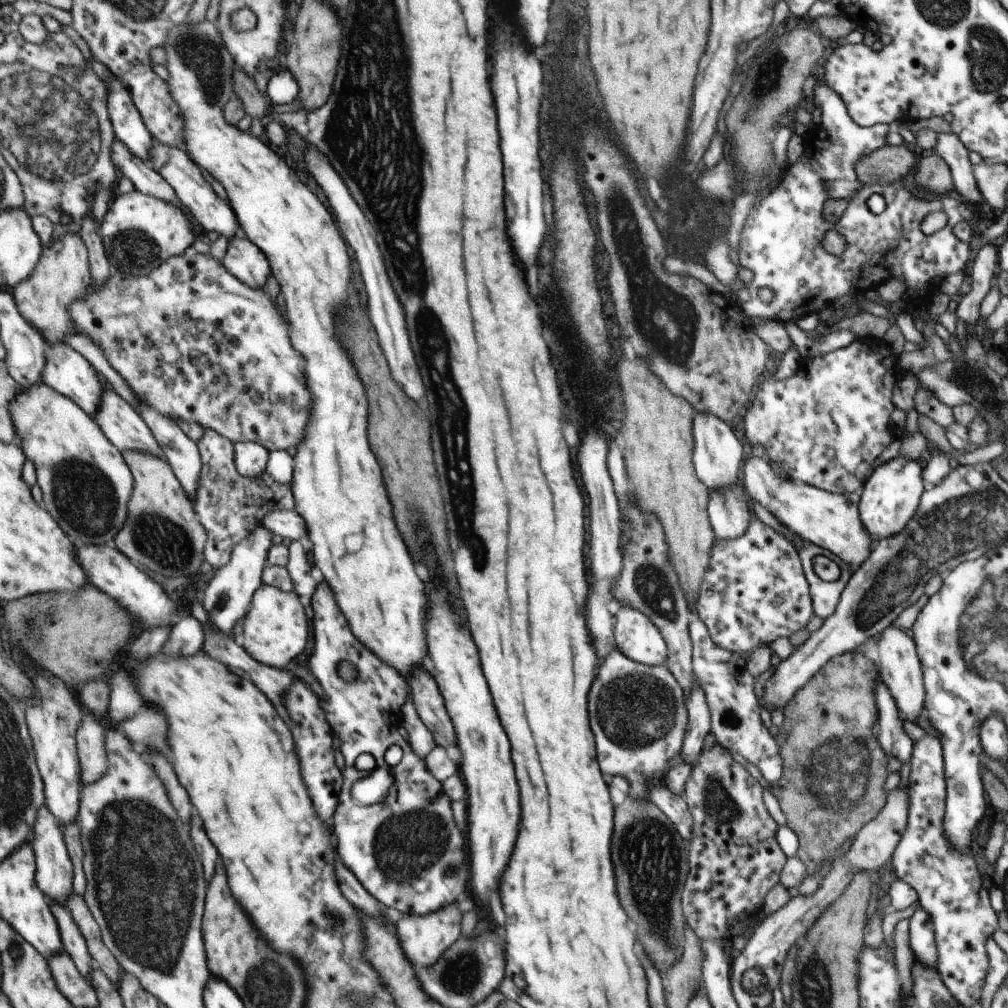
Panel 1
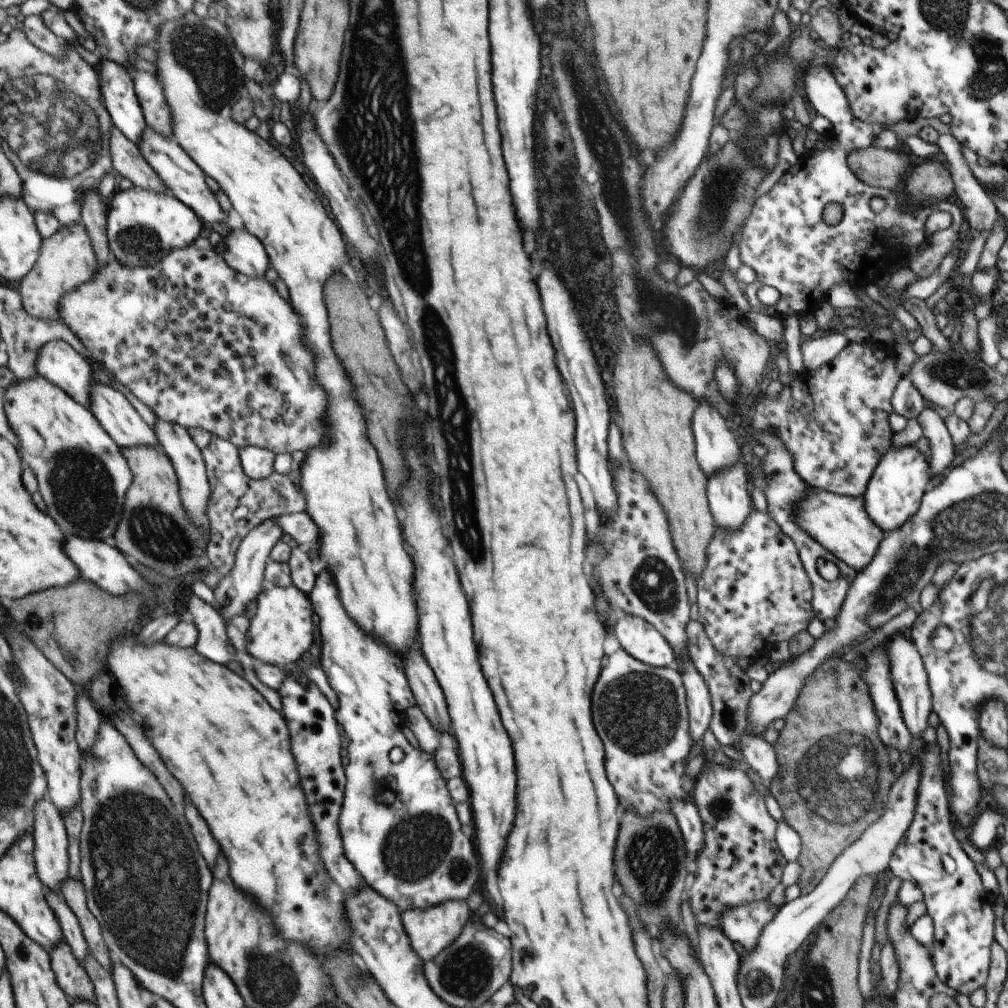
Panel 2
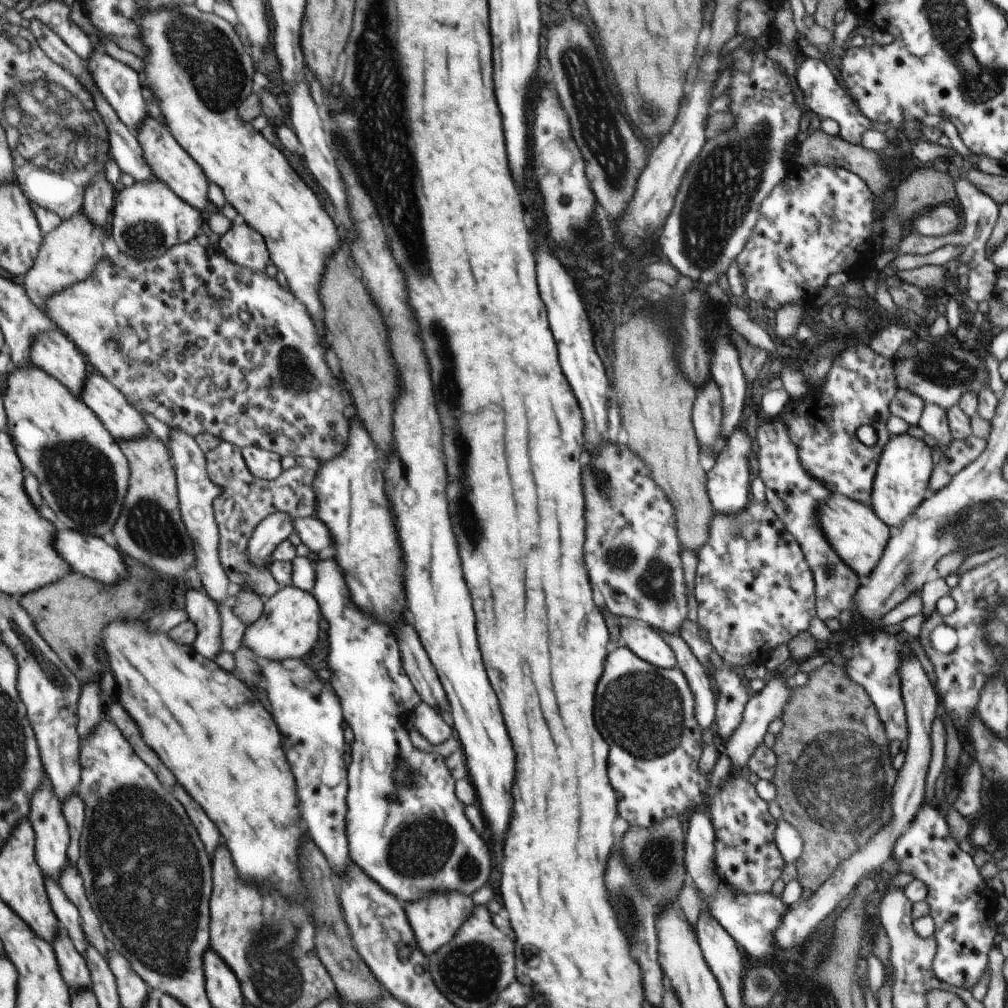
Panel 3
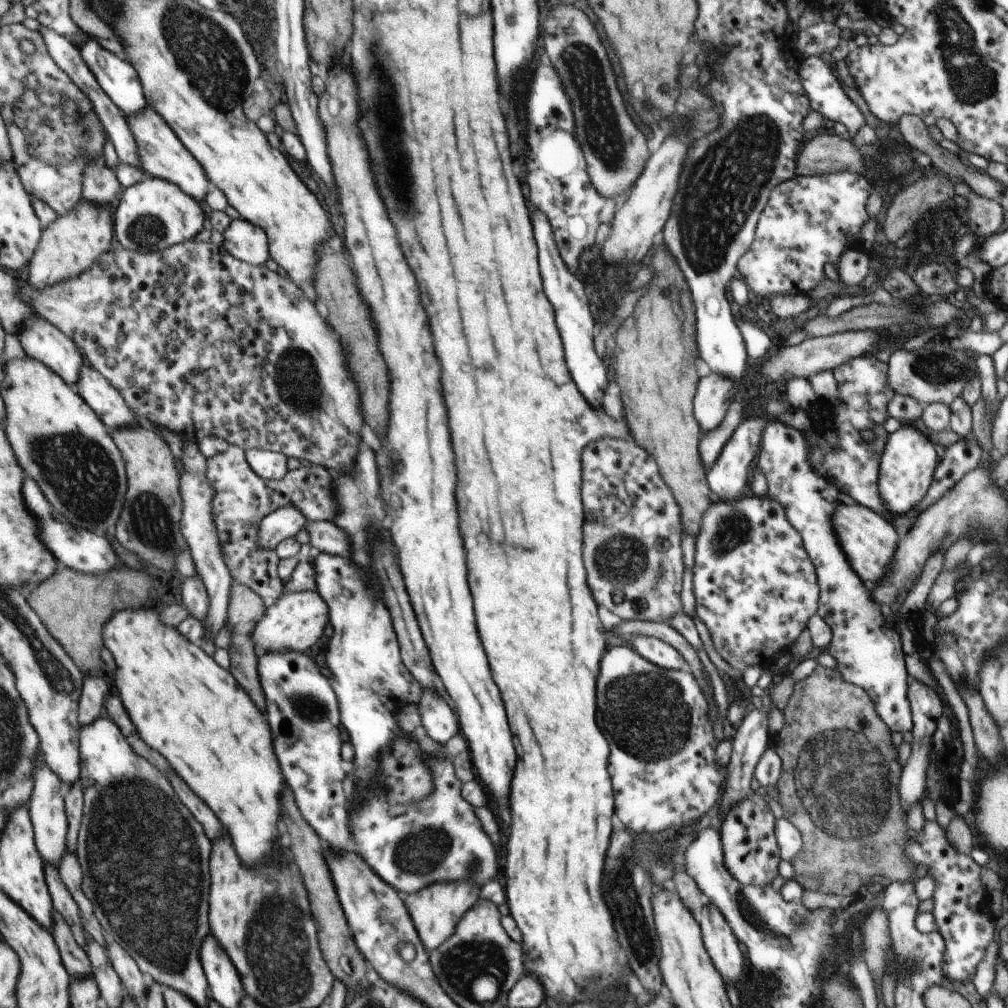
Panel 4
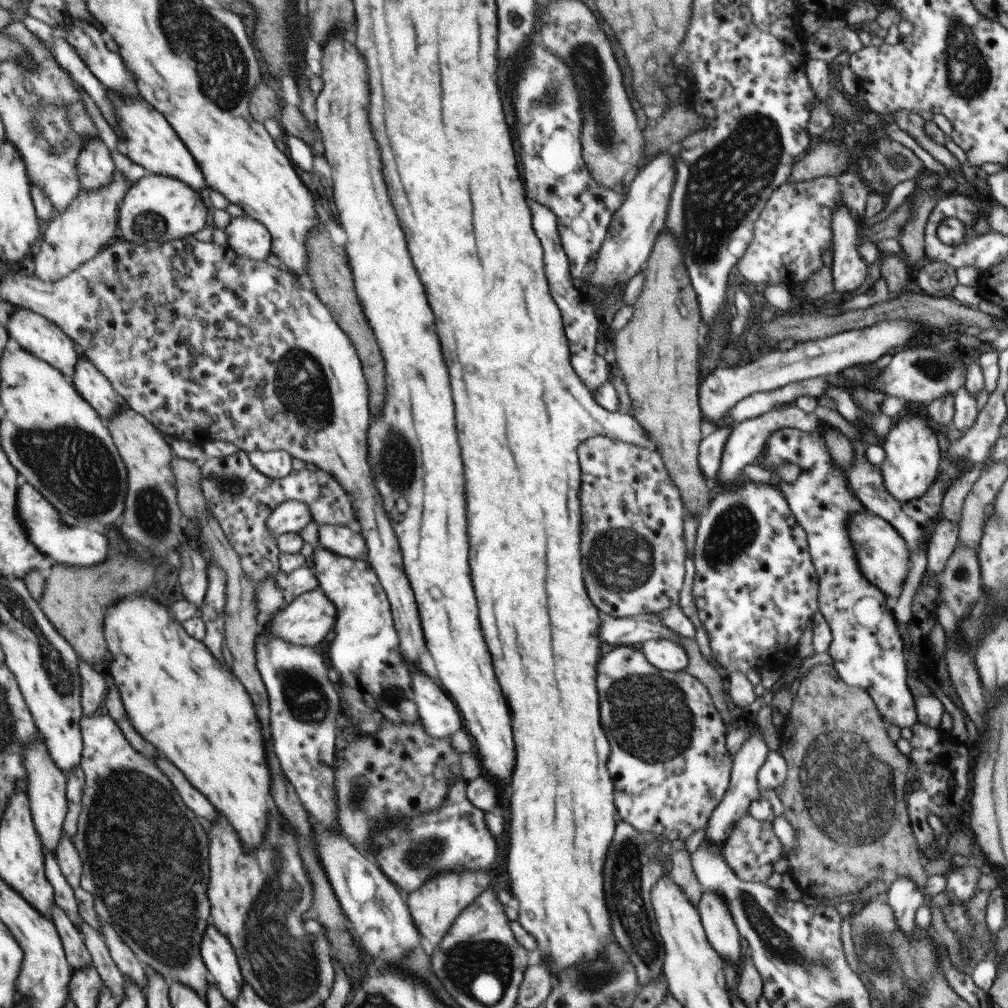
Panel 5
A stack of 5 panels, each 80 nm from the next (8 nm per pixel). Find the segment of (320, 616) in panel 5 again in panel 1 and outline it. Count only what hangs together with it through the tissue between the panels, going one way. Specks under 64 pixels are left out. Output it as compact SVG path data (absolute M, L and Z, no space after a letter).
M265 583L255 592L253 603L245 616L243 648L251 658L261 664L273 668L285 668L289 662L293 662L299 654L305 652L309 636L313 635L313 630L309 629L311 623L296 591L286 591Z

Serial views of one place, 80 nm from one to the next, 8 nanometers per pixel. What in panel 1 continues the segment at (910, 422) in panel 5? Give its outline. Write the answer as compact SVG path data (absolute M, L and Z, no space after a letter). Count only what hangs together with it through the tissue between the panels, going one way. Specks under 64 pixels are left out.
M897 455L875 467L869 475L858 502L860 521L874 540L895 535L907 526L908 520L915 514L920 504L921 492L923 492L921 466L915 460Z

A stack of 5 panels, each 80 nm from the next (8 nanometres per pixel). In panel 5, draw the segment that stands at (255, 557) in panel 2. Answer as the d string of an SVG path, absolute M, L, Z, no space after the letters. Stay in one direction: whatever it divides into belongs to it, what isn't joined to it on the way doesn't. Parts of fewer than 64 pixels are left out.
M287 501L273 511L268 527L277 539L287 533L300 533L312 520L312 510L307 503Z

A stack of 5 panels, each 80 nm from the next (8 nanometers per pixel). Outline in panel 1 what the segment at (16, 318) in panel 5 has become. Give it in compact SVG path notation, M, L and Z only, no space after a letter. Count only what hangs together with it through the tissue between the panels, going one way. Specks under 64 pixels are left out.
M67 342L53 344L53 346L49 345L46 356L47 366L45 366L42 376L44 384L47 384L49 388L55 388L57 392L61 392L61 395L71 398L75 404L79 405L81 409L84 409L89 416L95 419L107 387L95 366Z

